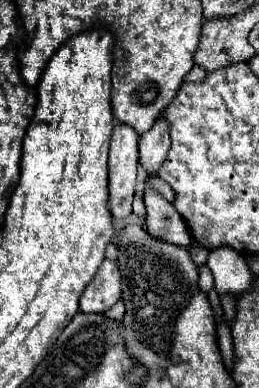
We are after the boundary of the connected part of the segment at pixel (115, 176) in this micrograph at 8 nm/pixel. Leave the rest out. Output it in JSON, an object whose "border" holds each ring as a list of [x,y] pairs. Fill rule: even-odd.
{"border":[[[116,123],[110,141],[108,159],[108,187],[110,187],[110,209],[112,217],[122,219],[132,213],[132,199],[138,171],[138,139],[130,125]]]}

